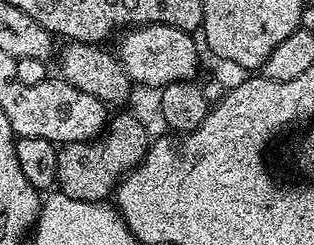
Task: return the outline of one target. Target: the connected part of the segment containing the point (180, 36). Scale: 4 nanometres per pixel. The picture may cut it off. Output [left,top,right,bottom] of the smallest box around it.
[118,24,200,90]

